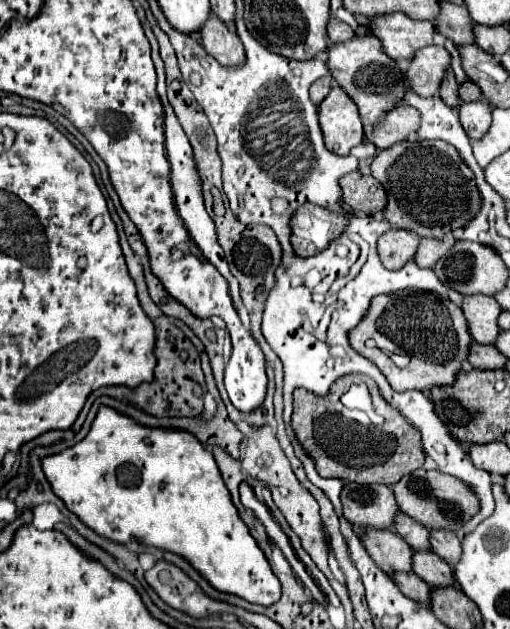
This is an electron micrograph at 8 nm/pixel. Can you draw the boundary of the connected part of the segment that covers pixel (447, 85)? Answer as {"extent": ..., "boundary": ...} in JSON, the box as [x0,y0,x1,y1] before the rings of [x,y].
{"extent":[440,69,460,107],"boundary":[[[448,69],[446,77],[444,77],[444,81],[442,81],[440,95],[442,95],[442,101],[444,101],[448,107],[458,107],[458,105],[460,105],[460,97],[458,97],[458,83],[456,83],[456,79],[454,79],[452,69]]]}

